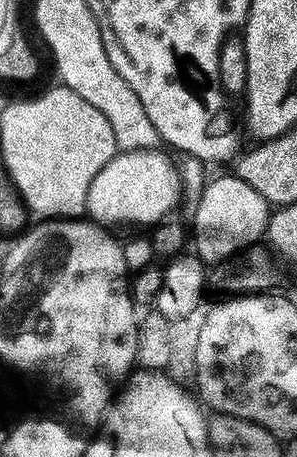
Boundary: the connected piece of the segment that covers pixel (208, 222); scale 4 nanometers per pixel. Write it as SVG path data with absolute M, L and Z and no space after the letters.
M233 174L218 176L202 192L198 205L194 208L194 228L192 224L192 248L199 260L213 266L219 260L257 245L266 235L272 207L246 181Z

